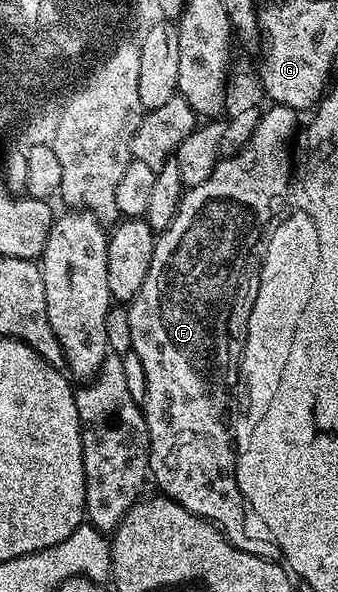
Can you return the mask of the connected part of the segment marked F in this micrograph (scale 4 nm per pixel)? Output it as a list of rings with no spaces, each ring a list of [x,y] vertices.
[[[283,105],[269,108],[269,111],[260,111],[254,137],[246,141],[237,155],[221,158],[214,173],[210,173],[202,185],[194,185],[183,192],[177,215],[165,231],[159,232],[150,273],[146,273],[142,289],[138,289],[130,303],[134,308],[134,353],[146,372],[146,397],[142,406],[150,433],[148,470],[151,482],[156,482],[164,490],[161,492],[182,505],[182,509],[190,509],[190,513],[219,527],[239,551],[276,561],[281,558],[277,543],[244,531],[240,495],[236,495],[236,483],[232,483],[232,451],[228,451],[228,435],[224,435],[224,426],[220,423],[224,399],[230,394],[228,314],[240,283],[236,270],[255,245],[260,230],[267,225],[272,215],[272,202],[289,194],[290,176],[294,171],[292,150],[298,131],[297,112]]]

